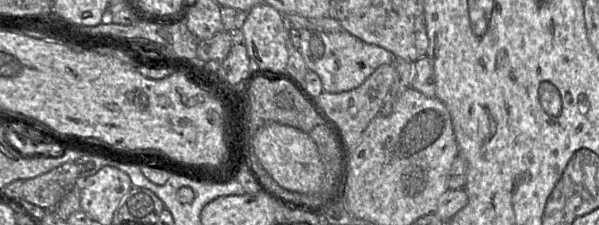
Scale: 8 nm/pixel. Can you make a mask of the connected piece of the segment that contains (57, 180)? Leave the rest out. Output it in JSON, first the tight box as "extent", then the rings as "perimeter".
{"extent":[22,162,80,209],"perimeter":[[[66,162],[47,173],[25,180],[22,198],[44,209],[53,209],[79,177],[80,165]]]}

